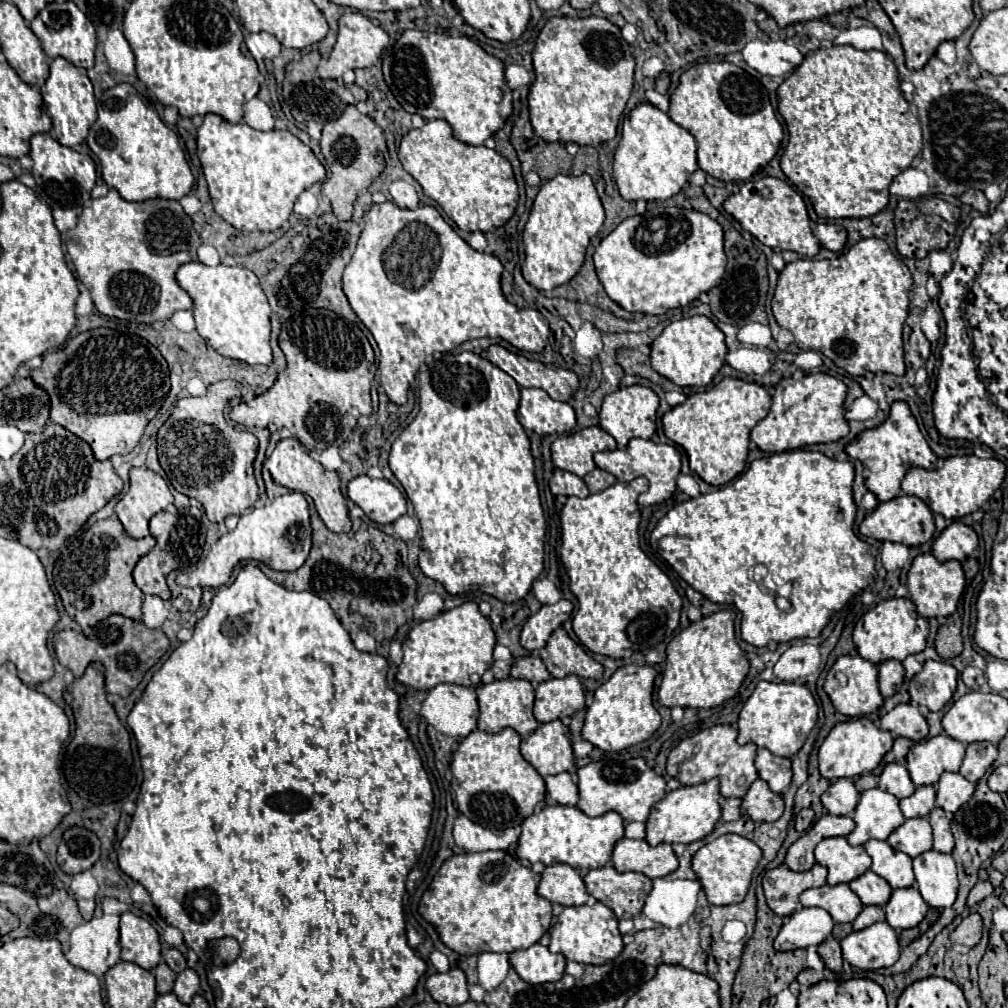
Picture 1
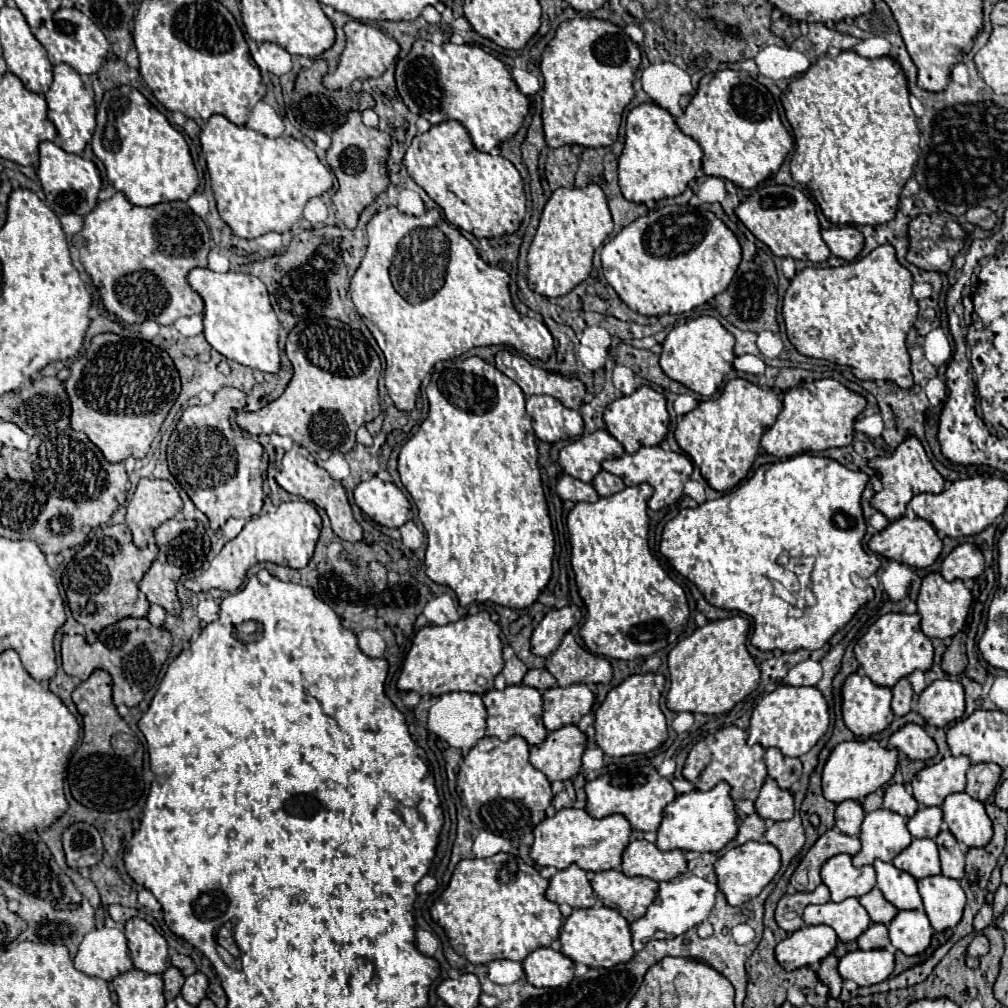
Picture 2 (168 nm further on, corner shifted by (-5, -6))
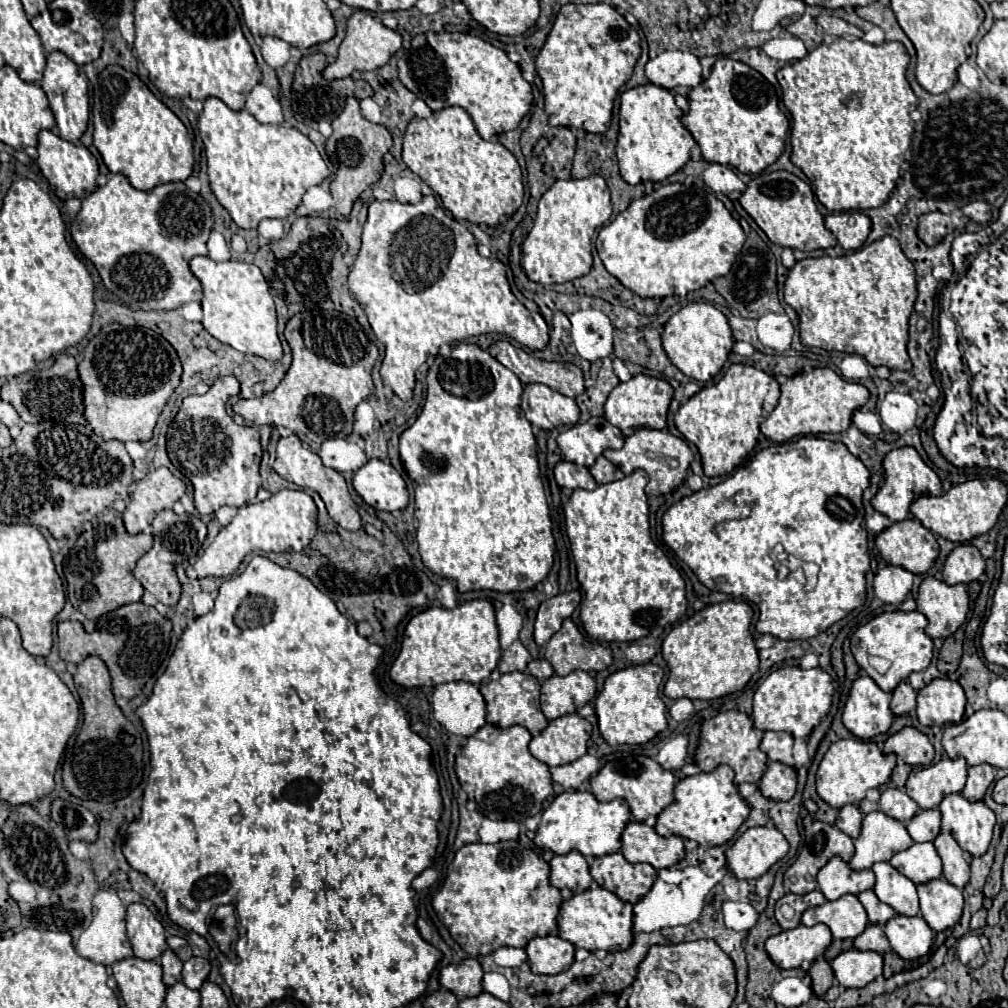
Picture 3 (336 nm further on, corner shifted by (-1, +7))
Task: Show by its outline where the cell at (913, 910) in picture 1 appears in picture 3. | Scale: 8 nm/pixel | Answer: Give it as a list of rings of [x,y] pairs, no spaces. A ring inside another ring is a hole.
[[[895,915],[885,925],[885,933],[893,951],[905,961],[915,961],[919,957],[925,957],[931,951],[935,939],[933,931],[921,917]]]

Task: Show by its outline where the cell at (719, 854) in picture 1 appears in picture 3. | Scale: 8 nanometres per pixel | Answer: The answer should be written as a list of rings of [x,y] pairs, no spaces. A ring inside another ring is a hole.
[[[753,827],[727,849],[727,865],[737,879],[757,879],[783,859],[787,851],[789,843],[777,827]]]

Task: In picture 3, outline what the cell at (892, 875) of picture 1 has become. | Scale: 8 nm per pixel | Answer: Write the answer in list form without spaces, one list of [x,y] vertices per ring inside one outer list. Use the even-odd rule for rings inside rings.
[[[889,863],[873,865],[873,873],[877,879],[873,891],[881,903],[893,907],[897,915],[905,915],[905,917],[919,915],[919,899],[915,885],[905,875],[901,875]]]

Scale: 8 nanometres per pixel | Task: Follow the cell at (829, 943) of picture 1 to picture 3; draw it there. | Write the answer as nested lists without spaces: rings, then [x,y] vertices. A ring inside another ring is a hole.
[[[821,957],[821,959],[817,959],[817,961],[811,965],[811,969],[809,969],[807,973],[809,973],[811,981],[813,981],[813,983],[811,983],[813,993],[815,993],[817,997],[823,997],[823,995],[829,991],[831,983],[833,983],[831,965]]]

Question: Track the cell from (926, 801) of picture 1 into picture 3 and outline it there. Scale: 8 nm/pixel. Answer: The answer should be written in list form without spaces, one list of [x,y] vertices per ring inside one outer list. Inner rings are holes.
[[[937,809],[919,811],[909,823],[905,823],[905,827],[915,843],[933,841],[941,831],[941,813]]]

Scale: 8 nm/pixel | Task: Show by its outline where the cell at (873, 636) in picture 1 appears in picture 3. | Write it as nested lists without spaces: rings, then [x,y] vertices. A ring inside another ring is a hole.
[[[919,611],[881,613],[879,617],[875,617],[873,621],[869,621],[867,625],[859,627],[853,633],[853,637],[851,637],[853,657],[855,657],[857,665],[883,691],[893,691],[911,673],[925,671],[929,667],[931,657],[933,657],[933,641],[929,635],[925,635],[925,627],[927,627],[927,617],[921,615]]]

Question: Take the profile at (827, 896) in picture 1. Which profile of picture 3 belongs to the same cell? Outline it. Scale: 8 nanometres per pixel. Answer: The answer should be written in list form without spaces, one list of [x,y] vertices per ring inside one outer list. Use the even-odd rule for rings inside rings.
[[[843,895],[837,901],[827,901],[821,907],[807,909],[801,923],[813,927],[825,923],[835,939],[855,939],[867,927],[867,915],[855,895]]]

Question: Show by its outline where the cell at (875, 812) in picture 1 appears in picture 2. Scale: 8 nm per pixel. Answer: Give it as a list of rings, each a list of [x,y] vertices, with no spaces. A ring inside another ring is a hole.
[[[885,808],[865,814],[861,824],[861,852],[853,856],[855,866],[873,864],[875,858],[891,862],[903,848],[907,848],[913,836],[907,830],[907,818]]]

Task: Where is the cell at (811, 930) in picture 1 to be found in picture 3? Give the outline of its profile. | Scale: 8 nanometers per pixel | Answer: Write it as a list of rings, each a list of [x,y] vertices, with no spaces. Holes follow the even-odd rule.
[[[799,925],[789,931],[781,931],[773,935],[765,943],[767,955],[777,963],[781,969],[795,969],[803,967],[803,963],[817,961],[825,949],[831,945],[831,931],[827,925],[805,927]]]

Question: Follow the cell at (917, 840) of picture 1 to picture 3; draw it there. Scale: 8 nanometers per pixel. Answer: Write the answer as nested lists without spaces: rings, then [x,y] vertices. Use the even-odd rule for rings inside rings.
[[[915,843],[907,851],[893,855],[889,863],[915,885],[941,877],[941,859],[933,843]]]

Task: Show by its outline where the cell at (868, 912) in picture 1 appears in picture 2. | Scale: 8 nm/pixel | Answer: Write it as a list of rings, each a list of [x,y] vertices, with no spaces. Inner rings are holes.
[[[869,924],[869,928],[857,938],[857,944],[861,950],[873,950],[873,948],[887,948],[889,946],[889,930],[885,924]]]

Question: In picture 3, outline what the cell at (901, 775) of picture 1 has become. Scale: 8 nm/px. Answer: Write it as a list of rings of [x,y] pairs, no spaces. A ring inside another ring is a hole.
[[[885,789],[881,793],[879,811],[901,823],[907,823],[909,819],[913,819],[913,815],[917,815],[919,807],[901,789]]]

